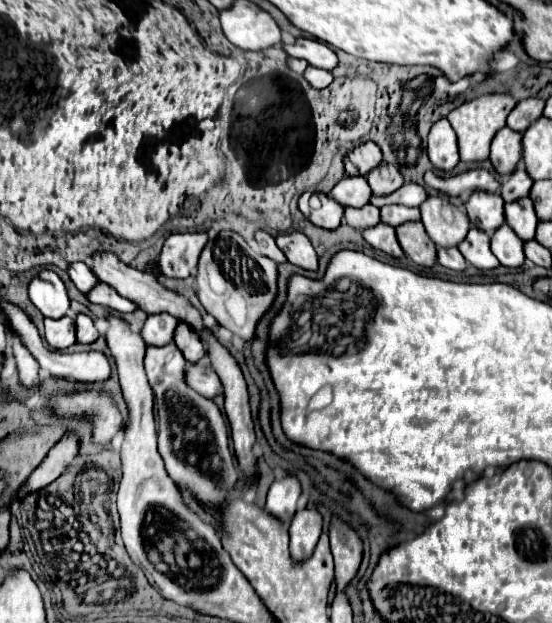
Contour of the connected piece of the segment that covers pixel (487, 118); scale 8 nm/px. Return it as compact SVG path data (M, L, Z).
M495 93L495 95L483 95L483 97L477 97L473 101L467 101L447 115L447 119L449 119L449 123L455 129L457 139L459 139L461 161L485 161L485 159L489 159L491 139L495 137L495 133L499 129L503 129L507 125L507 115L511 113L511 109L515 105L517 105L517 101L511 95Z

